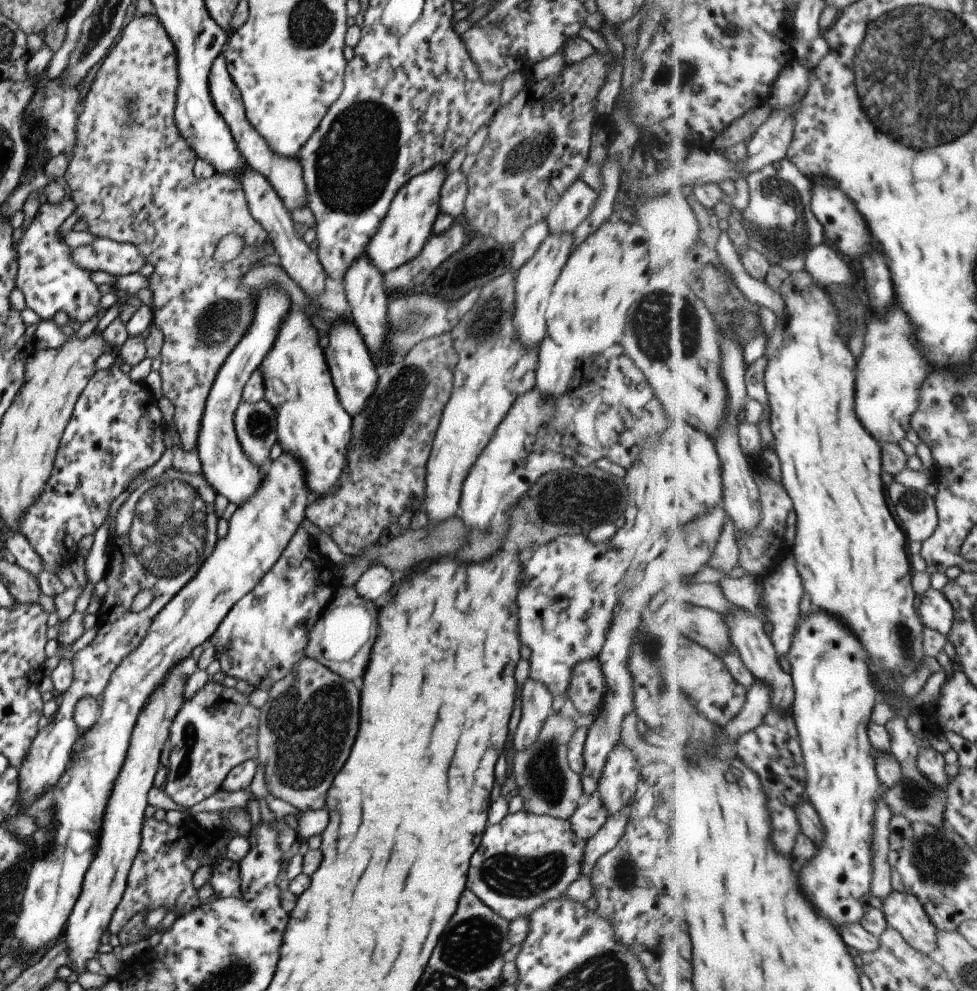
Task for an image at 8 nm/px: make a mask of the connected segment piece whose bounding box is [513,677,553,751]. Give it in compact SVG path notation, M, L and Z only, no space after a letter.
M527 677L521 686L519 702L521 715L513 736L513 748L529 747L535 740L543 721L551 712L552 694L538 680Z

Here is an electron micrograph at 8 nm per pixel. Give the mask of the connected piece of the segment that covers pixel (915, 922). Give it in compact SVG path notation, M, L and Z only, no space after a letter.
M891 891L882 901L882 910L886 914L886 919L891 927L897 929L902 935L921 952L933 954L938 948L938 928L931 922L924 904L918 896L911 893Z

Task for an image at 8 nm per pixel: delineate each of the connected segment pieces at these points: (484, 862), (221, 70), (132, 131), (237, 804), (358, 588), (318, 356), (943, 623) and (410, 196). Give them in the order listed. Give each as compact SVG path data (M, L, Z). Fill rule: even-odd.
M523 810L507 813L499 824L487 826L481 836L479 848L469 860L467 888L486 904L496 915L512 921L517 917L527 917L535 909L550 900L559 899L566 888L581 874L582 854L586 841L575 836L568 819L558 819L549 815L534 815Z
M222 53L212 60L207 79L208 93L215 110L225 121L231 138L234 140L237 150L245 160L245 164L262 174L273 187L275 194L282 200L283 206L289 211L306 205L304 180L302 179L302 168L297 159L275 154L270 146L261 138L260 134L249 124L244 115L244 106L240 92L233 84L226 69L226 62Z
M152 14L134 16L125 27L120 30L121 36L119 40L107 55L101 60L101 66L97 70L93 78L89 90L83 103L79 107L79 115L74 130L74 147L68 157L68 164L61 179L67 187L67 198L75 205L73 212L63 220L61 226L57 230L59 240L67 232L75 229L75 224L82 221L84 230L92 234L94 237L105 237L118 243L129 243L135 246L144 258L144 262L153 266L153 271L147 277L150 282L147 288L151 293L152 305L152 321L151 325L157 327L161 332L162 343L159 350L161 363L158 373L160 374L160 387L162 396L167 398L173 405L173 417L177 436L179 436L180 448L185 452L195 451L197 435L201 416L203 416L204 404L213 384L215 375L223 361L229 356L229 353L235 348L240 337L250 327L252 318L254 317L255 301L251 289L241 285L241 278L255 265L263 255L264 249L271 246L270 238L263 227L249 214L247 203L244 199L244 192L237 178L226 175L225 173L213 173L209 178L196 179L192 173L192 168L196 159L195 151L186 143L186 140L180 136L179 129L175 126L174 106L176 103L175 91L178 87L178 70L175 54L175 47L169 40L165 29L161 26L159 19ZM228 234L238 234L244 242L245 250L241 251L234 259L227 262L219 262L215 260L214 250L220 238Z
M249 788L240 791L227 792L223 789L215 791L210 797L200 800L197 804L186 808L186 816L193 818L198 812L211 812L219 810L221 812L231 809L245 809L247 802L253 799Z
M371 564L355 581L355 592L366 601L375 602L387 592L387 588L391 588L393 576L395 574L383 565Z
M291 307L289 312L280 322L275 340L267 354L261 359L258 366L260 372L264 393L262 398L271 405L275 415L276 441L286 453L291 453L298 460L306 472L306 485L313 492L313 496L327 494L333 490L341 470L345 468L345 446L351 434L351 418L343 412L335 388L329 378L329 370L325 366L325 358L321 348L317 346L317 332L313 328L312 322L305 313L305 309L300 307Z
M929 589L921 598L920 614L923 624L950 636L952 631L955 613L951 601L946 594L940 590Z
M436 164L422 173L412 176L393 195L386 213L379 221L365 250L368 259L382 274L401 266L405 261L411 260L418 252L421 252L423 243L432 233L434 220L439 213L439 193L446 177L444 168L445 165Z

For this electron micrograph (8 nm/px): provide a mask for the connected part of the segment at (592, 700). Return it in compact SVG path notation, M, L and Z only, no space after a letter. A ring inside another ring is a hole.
M597 658L579 661L571 667L567 697L581 716L596 718L605 688L605 679Z

